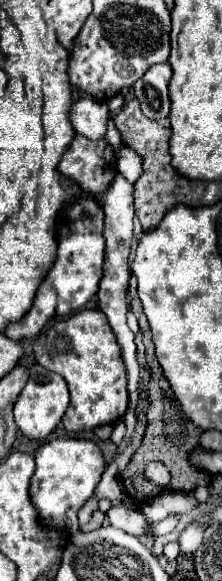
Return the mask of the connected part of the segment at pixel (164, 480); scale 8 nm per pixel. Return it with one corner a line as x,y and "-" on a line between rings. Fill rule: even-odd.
150,462
148,466
146,466
146,478
150,480
150,482
154,482
154,484
158,484
158,486
162,486
162,488
166,488
168,484
170,484
170,472
168,472
168,468
164,466
164,464
160,464
160,462

